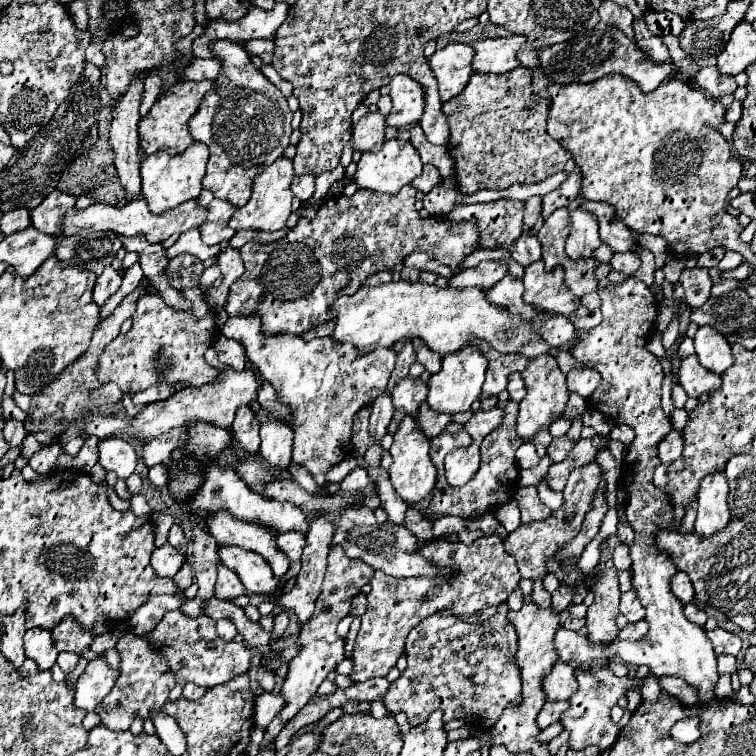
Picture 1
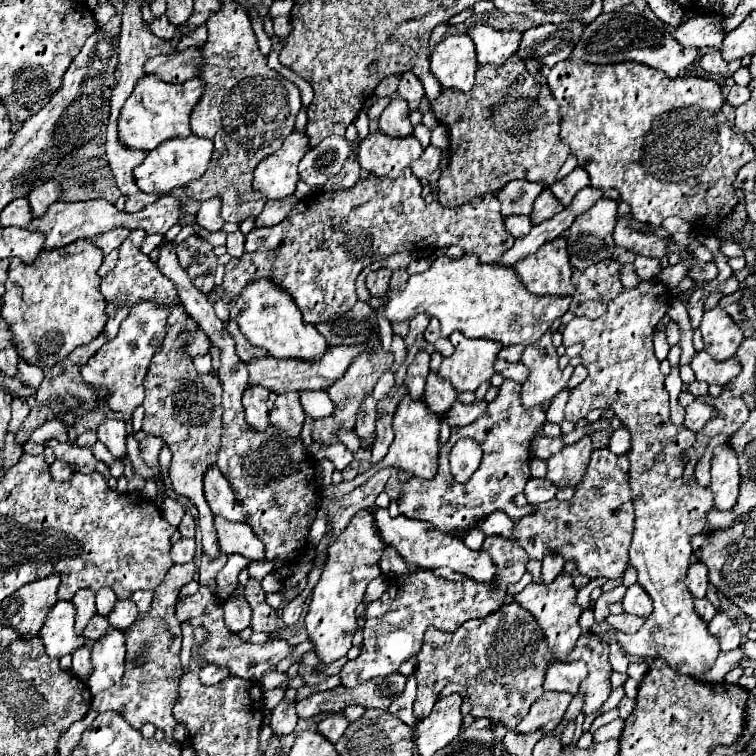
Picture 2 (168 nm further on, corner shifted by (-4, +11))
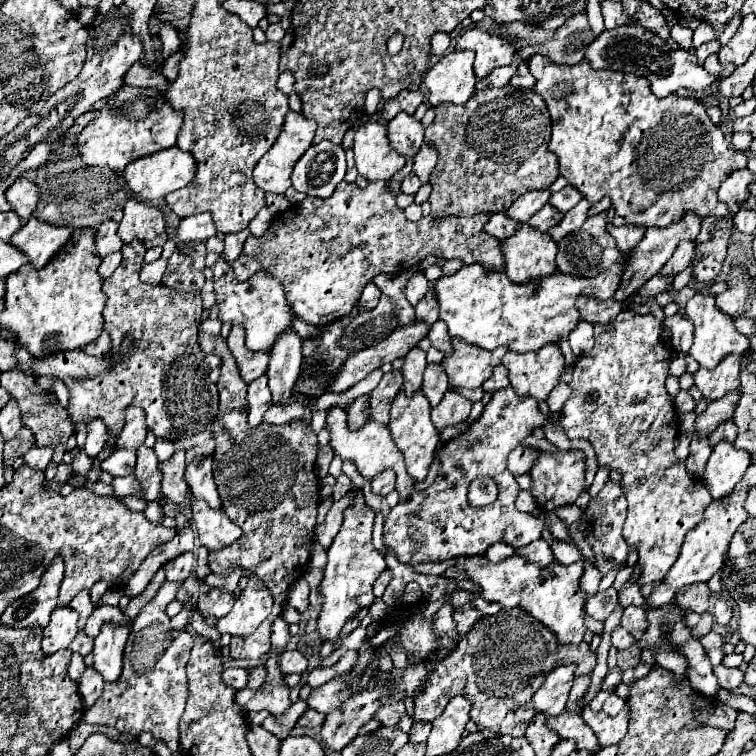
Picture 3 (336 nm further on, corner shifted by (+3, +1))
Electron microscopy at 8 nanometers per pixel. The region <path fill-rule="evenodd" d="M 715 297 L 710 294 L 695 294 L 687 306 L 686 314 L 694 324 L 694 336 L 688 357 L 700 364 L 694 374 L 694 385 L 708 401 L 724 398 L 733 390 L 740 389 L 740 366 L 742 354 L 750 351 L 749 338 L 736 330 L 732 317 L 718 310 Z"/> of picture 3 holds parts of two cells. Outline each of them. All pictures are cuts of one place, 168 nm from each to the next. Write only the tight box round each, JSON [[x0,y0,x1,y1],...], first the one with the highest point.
[[685,293,750,370],[694,355,742,401]]

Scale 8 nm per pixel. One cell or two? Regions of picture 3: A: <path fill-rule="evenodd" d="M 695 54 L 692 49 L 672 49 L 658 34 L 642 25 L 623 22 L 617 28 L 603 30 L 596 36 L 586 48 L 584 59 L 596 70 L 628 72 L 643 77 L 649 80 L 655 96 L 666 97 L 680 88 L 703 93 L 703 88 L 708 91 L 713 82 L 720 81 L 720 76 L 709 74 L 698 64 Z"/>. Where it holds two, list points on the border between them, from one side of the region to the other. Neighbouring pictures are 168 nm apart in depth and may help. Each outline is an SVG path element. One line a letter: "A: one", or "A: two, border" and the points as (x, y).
A: one

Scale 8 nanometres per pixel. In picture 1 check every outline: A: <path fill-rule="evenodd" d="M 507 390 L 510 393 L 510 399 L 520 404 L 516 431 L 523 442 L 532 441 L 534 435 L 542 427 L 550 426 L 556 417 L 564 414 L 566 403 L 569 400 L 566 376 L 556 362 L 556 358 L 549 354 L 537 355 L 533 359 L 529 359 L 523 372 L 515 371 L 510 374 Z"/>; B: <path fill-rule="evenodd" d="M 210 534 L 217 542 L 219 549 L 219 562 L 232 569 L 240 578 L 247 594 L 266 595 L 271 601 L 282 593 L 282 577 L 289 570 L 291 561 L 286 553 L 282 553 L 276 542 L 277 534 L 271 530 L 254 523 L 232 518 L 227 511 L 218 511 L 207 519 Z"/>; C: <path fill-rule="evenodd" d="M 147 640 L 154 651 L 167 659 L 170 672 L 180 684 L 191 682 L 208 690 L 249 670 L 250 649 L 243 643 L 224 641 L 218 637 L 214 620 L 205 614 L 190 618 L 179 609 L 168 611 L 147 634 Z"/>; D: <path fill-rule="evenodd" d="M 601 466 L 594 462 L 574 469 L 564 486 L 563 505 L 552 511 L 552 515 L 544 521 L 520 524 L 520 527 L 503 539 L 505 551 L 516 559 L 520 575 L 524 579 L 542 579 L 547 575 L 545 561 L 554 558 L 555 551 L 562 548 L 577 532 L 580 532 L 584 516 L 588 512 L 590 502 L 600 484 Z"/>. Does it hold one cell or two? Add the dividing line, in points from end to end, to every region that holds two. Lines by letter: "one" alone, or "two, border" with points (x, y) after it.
A: two, border (521, 372), (520, 374), (525, 385), (525, 394), (520, 403)
B: two, border (219, 546), (234, 545), (256, 552), (269, 565), (272, 573), (280, 578)
C: one
D: one

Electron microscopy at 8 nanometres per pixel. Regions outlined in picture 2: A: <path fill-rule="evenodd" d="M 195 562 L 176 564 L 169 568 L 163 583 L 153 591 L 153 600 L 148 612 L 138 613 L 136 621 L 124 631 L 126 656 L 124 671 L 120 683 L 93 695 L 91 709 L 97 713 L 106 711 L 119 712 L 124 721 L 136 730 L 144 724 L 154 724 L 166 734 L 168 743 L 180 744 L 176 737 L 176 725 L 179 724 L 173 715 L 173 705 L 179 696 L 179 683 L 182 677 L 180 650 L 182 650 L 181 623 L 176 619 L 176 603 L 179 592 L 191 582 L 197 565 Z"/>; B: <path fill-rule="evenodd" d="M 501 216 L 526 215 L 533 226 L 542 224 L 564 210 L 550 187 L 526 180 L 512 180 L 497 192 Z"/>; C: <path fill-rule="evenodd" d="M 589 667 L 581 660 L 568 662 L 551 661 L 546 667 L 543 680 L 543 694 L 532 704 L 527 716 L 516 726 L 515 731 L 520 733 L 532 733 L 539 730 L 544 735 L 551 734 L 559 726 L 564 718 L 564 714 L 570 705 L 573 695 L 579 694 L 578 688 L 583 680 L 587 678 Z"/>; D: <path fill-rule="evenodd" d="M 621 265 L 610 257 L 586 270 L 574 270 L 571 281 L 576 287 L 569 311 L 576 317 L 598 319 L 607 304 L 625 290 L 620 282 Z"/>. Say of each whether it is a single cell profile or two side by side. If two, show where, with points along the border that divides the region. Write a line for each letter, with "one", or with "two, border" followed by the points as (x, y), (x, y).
A: one
B: two, border (547, 187), (535, 198), (529, 215)
C: two, border (543, 691), (564, 691), (572, 695)
D: one

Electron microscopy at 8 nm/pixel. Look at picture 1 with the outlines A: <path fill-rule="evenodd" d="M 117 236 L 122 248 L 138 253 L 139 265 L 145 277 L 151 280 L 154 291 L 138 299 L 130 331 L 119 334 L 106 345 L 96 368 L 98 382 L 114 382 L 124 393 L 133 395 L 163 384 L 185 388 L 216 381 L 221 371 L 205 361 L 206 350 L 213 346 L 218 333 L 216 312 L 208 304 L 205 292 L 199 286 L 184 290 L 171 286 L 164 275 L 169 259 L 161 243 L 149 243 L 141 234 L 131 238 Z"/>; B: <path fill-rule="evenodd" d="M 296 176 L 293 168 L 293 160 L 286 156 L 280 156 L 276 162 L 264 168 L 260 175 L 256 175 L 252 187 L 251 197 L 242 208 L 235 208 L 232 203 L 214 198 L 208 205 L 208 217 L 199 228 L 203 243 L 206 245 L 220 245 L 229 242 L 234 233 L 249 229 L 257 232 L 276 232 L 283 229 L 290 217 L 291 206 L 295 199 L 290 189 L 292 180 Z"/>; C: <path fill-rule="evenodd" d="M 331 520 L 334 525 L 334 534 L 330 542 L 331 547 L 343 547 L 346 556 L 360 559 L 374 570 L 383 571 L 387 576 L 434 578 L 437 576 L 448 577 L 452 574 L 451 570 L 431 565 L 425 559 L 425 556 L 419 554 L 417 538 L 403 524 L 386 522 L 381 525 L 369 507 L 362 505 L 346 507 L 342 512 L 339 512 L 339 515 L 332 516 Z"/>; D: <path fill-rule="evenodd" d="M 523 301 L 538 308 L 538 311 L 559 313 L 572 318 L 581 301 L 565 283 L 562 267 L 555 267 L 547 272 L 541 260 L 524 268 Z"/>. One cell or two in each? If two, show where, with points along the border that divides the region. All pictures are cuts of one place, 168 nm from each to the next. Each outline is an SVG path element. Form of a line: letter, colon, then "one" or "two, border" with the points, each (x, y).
A: two, border (181, 290), (181, 296), (190, 305), (185, 309), (177, 309), (168, 304), (154, 291)
B: two, border (237, 208), (227, 222), (236, 231)
C: one
D: one

